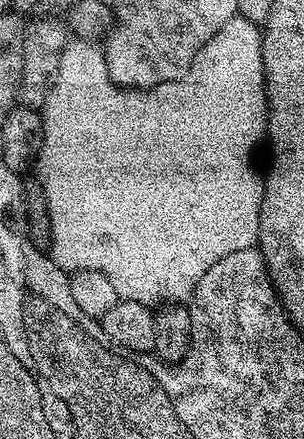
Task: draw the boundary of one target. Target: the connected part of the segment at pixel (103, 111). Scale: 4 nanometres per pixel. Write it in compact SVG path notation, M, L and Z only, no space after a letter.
M239 16L226 20L226 24L222 24L220 31L218 31L218 33L206 44L206 48L202 48L202 52L198 52L194 64L183 76L173 82L167 82L161 86L156 86L152 90L130 90L123 86L116 85L111 76L108 75L108 65L104 63L104 51L99 45L93 44L88 40L69 41L67 48L62 52L62 60L58 64L56 78L52 81L52 89L49 90L47 98L44 99L42 117L44 120L44 139L42 140L40 155L36 158L34 175L36 174L37 180L40 181L40 186L44 189L44 198L48 201L48 203L46 203L46 209L48 212L48 219L52 225L52 249L50 251L50 256L54 260L54 264L58 264L58 268L62 268L65 272L75 272L78 270L102 272L102 276L106 276L106 280L110 280L110 284L114 284L114 292L118 292L118 296L121 300L126 302L140 302L143 306L152 308L157 304L187 303L188 299L192 297L192 293L198 284L198 280L202 280L202 276L206 276L206 272L214 264L218 264L218 260L222 260L222 256L230 256L230 252L251 250L257 245L260 237L260 209L262 208L262 196L264 195L264 179L261 171L256 171L256 149L258 149L259 146L261 149L268 129L268 92L264 89L262 30L257 23Z

